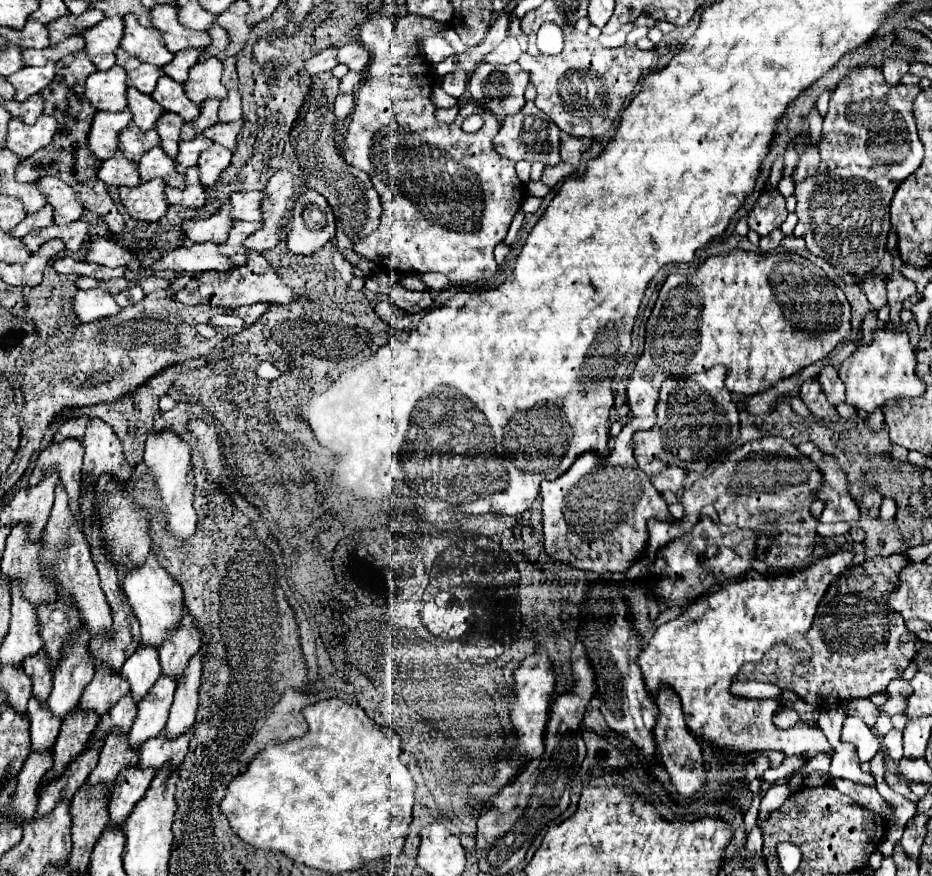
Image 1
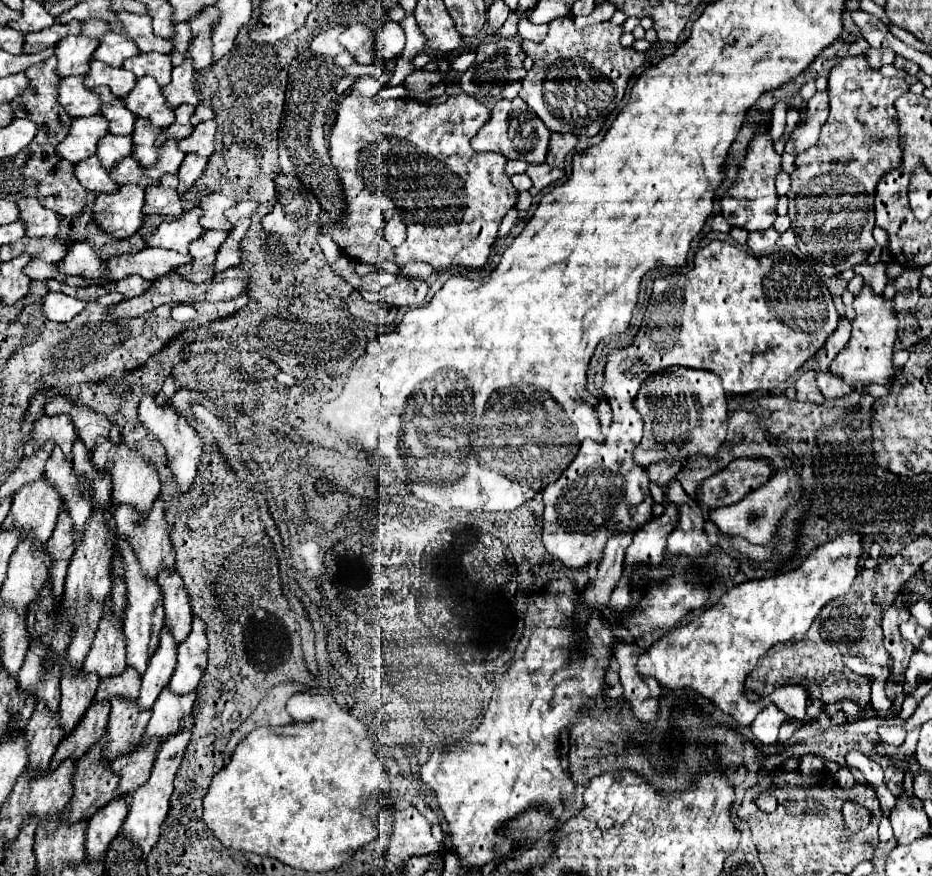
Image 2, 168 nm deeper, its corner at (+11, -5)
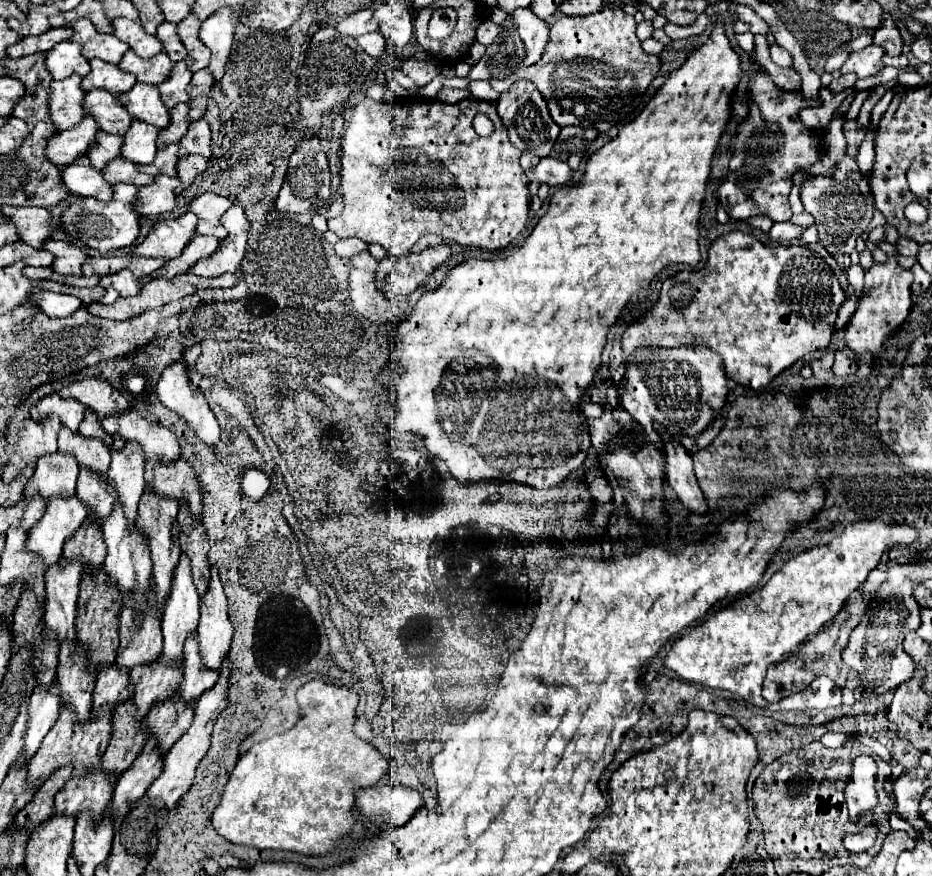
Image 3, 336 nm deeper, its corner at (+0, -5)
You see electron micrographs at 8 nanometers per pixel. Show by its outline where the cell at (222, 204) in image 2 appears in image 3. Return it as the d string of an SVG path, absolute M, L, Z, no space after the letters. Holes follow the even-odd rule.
M204 193L192 201L190 211L198 215L198 233L202 235L216 235L224 239L228 233L220 223L222 215L232 207L232 201L214 193Z

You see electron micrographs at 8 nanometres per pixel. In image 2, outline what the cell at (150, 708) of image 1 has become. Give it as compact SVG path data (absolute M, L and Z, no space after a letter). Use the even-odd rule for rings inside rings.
M163 625L159 635L159 647L149 659L147 671L143 675L143 687L139 695L139 705L143 709L151 709L151 705L157 701L161 689L169 683L175 665L177 665L177 641L173 639L169 627Z

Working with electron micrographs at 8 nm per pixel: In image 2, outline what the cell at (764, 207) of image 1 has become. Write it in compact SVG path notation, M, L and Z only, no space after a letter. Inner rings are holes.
M759 121L753 139L747 145L747 155L739 165L737 181L729 191L721 195L721 215L733 227L743 227L747 231L765 231L773 225L777 213L777 191L775 191L775 175L781 171L781 157L773 149L773 139L769 135L769 123Z

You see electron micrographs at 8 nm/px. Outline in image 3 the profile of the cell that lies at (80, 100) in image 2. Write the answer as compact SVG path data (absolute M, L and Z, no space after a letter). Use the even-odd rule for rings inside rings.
M68 77L62 81L52 81L50 85L50 117L54 125L64 131L72 129L86 117L84 109L84 89L80 89L82 77Z

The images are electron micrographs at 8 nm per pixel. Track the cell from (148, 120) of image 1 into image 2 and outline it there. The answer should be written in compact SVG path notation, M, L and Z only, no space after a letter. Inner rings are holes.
M95 87L93 93L101 97L101 115L109 121L109 133L113 135L131 135L133 125L135 125L135 115L125 109L123 101L113 97L109 89L105 87Z

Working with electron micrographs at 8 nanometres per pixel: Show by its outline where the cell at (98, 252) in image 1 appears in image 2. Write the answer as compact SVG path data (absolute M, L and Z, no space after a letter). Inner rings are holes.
M75 241L67 247L67 255L61 263L57 263L59 273L63 275L81 275L89 279L103 279L105 267L103 261L95 255L95 251L85 241Z

